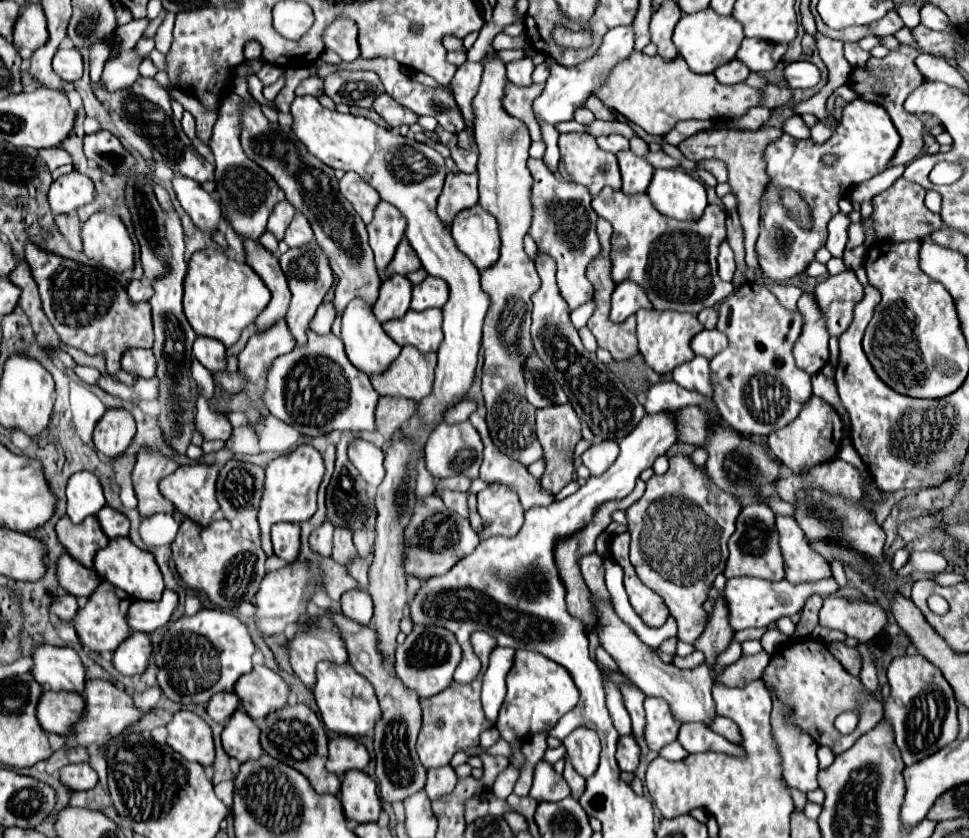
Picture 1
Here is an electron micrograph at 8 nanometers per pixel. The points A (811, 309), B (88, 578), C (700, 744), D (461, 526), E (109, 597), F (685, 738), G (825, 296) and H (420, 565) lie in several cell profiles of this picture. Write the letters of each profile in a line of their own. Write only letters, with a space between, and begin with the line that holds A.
A
B
C F
D H
E
G

